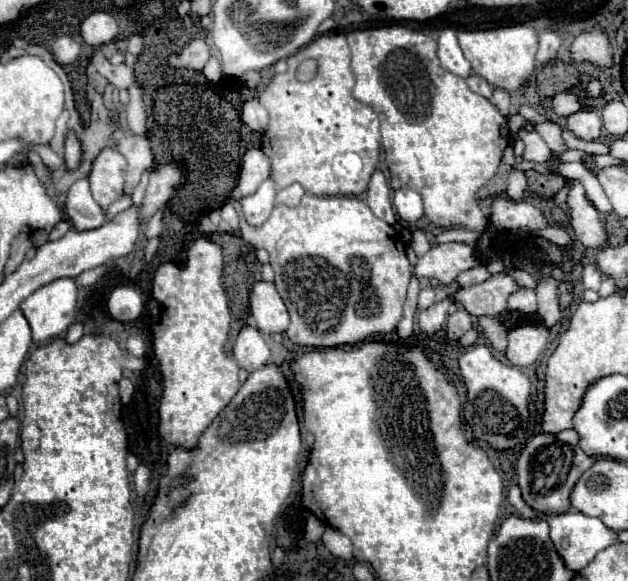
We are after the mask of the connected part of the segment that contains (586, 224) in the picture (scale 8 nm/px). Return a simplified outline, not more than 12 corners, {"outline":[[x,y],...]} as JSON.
{"outline":[[578,180],[570,184],[566,204],[576,238],[588,248],[608,240],[598,210]]}

